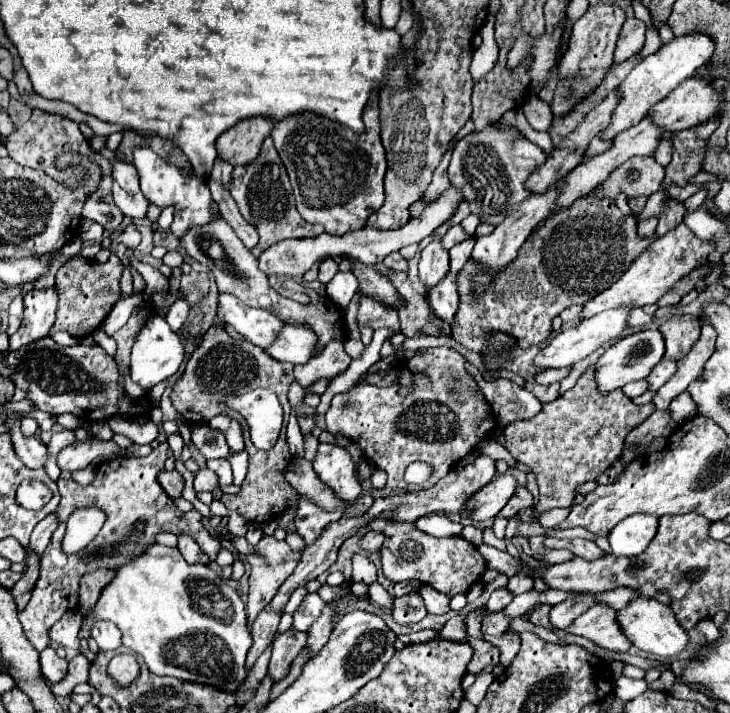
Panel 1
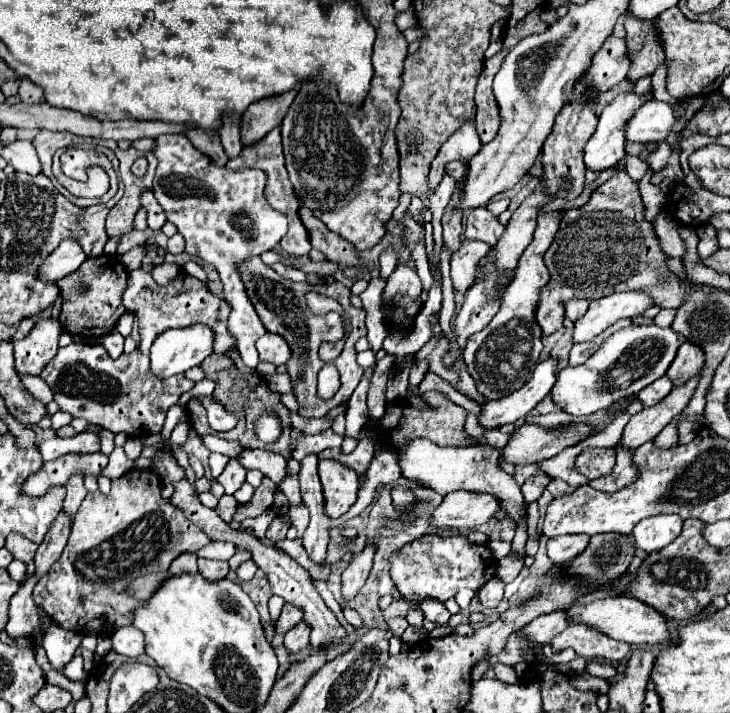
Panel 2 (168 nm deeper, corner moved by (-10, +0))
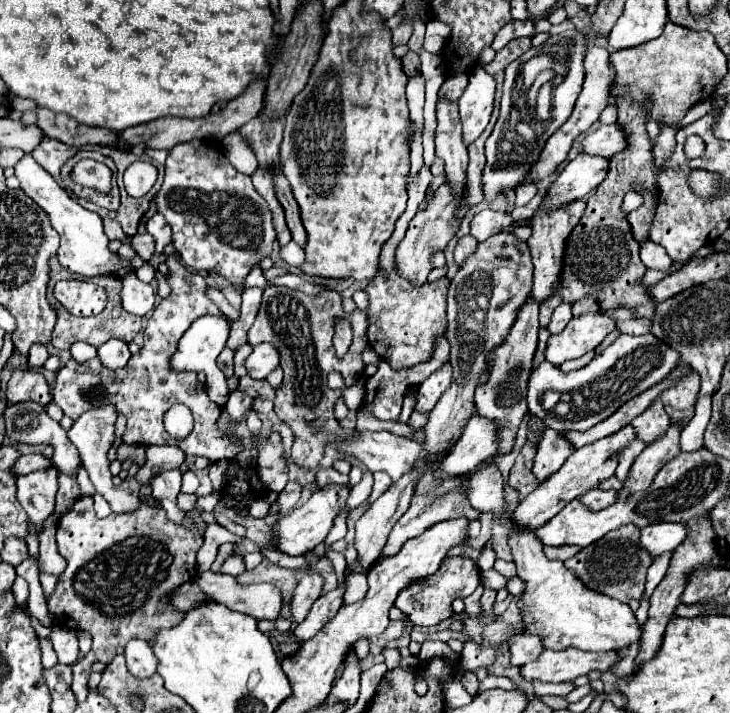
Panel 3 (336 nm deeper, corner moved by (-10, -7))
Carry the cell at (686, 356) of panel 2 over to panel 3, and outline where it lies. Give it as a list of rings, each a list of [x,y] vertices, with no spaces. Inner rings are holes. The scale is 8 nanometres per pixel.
[[[691,369],[691,373],[687,373],[687,377],[679,381],[679,385],[671,385],[671,389],[665,389],[661,393],[661,401],[671,421],[687,423],[693,417],[697,391],[699,391],[699,375]]]

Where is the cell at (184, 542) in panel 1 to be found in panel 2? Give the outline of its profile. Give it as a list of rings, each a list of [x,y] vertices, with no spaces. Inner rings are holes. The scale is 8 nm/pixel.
[[[199,558],[199,574],[209,580],[209,582],[217,582],[221,578],[225,578],[229,574],[229,562],[223,560],[207,560],[207,558]]]

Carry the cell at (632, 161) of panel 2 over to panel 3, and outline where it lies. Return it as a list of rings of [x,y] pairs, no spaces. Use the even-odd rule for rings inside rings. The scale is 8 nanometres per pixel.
[[[571,201],[571,205],[563,205],[563,209],[555,209],[555,213],[535,213],[533,215],[533,235],[529,237],[529,249],[533,257],[533,297],[537,301],[547,299],[553,293],[553,287],[559,283],[559,273],[563,265],[563,249],[565,249],[565,239],[569,237],[571,229],[579,223],[581,215],[585,211],[585,201]]]

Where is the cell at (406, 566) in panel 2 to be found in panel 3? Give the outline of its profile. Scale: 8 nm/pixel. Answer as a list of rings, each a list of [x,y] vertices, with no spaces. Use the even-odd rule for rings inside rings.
[[[461,555],[445,557],[439,571],[427,577],[427,581],[419,581],[419,585],[411,585],[411,589],[401,589],[395,607],[401,609],[415,625],[437,625],[437,621],[449,619],[453,615],[451,609],[453,599],[471,595],[479,585],[481,585],[481,573],[473,559]]]

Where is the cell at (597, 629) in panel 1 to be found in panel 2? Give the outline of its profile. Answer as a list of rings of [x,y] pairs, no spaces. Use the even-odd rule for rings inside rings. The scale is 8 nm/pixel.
[[[575,624],[567,626],[561,634],[557,634],[551,640],[551,648],[555,652],[573,648],[577,656],[583,656],[585,660],[599,656],[613,662],[621,662],[631,652],[629,644],[611,640],[605,634],[595,634],[595,630],[587,630],[585,626],[575,626]]]

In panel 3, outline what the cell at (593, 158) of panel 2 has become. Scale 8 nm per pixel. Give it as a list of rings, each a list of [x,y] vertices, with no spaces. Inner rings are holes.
[[[579,153],[579,157],[569,161],[567,167],[559,173],[559,177],[549,187],[545,211],[581,199],[583,195],[599,187],[603,177],[607,177],[607,161],[609,159],[595,157],[589,153]]]

